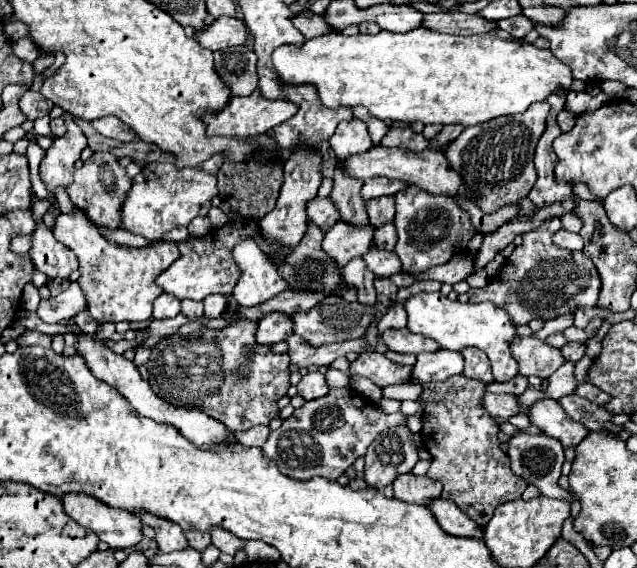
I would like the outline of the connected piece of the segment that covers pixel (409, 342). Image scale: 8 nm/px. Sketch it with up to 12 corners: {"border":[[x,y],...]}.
{"border":[[408,328],[386,330],[384,342],[392,352],[422,354],[440,346]]}

